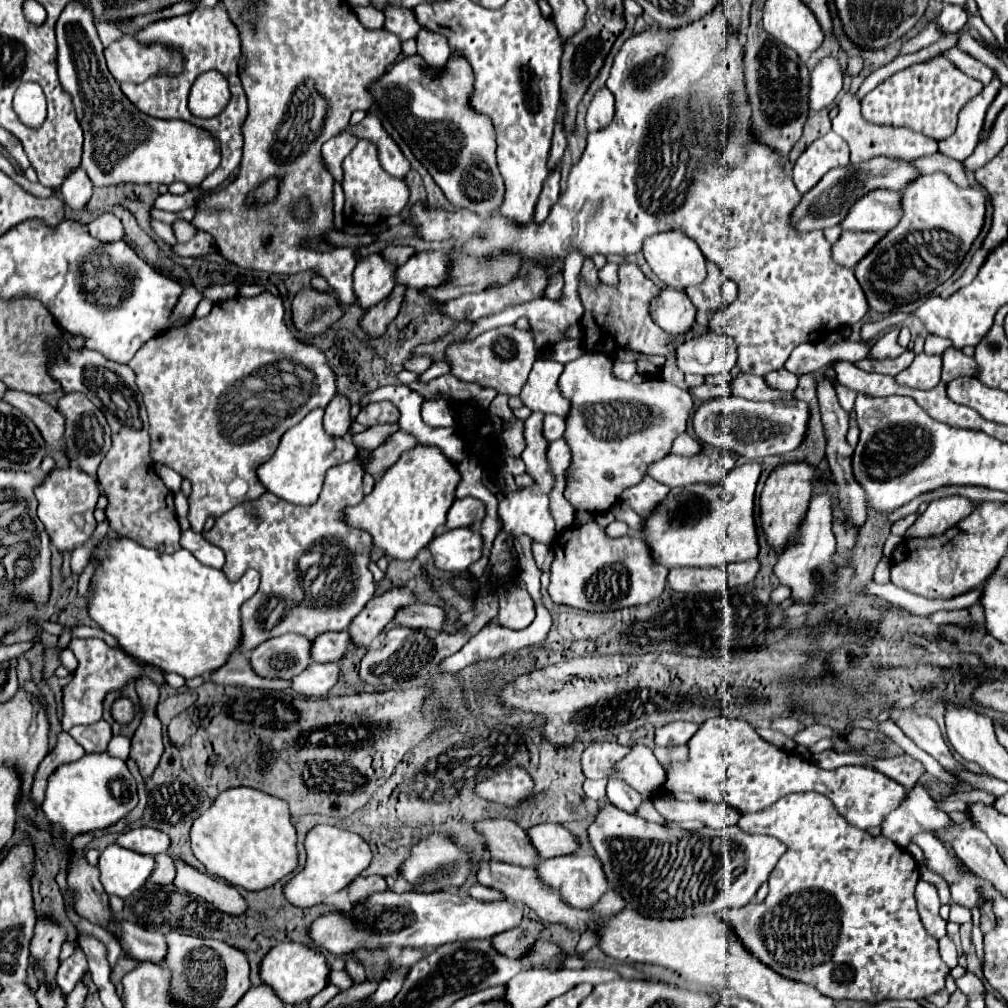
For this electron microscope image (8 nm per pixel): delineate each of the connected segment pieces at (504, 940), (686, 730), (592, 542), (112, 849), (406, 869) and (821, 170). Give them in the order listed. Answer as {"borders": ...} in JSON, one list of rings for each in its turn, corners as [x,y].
{"borders":[[[[523,916],[519,926],[505,930],[497,936],[491,936],[491,944],[503,956],[507,956],[515,962],[521,962],[527,954],[531,954],[535,942],[543,936],[543,930],[545,930],[545,926],[541,922]]],[[[671,722],[655,730],[655,744],[657,746],[673,746],[673,744],[687,744],[689,738],[699,730],[699,724],[693,722]]],[[[597,522],[571,526],[553,542],[555,560],[551,564],[549,596],[557,604],[589,612],[607,612],[637,604],[647,604],[661,596],[667,568],[651,564],[647,546],[637,536],[607,538]]],[[[111,844],[101,852],[97,866],[105,892],[127,898],[145,884],[155,868],[155,860],[153,856],[143,856]]],[[[431,834],[425,840],[421,840],[415,850],[411,852],[409,860],[405,860],[401,868],[401,876],[411,882],[413,890],[425,892],[425,890],[457,890],[469,876],[469,856],[465,848],[459,848],[453,844],[445,834]]],[[[833,132],[817,138],[795,162],[793,182],[801,194],[811,190],[829,170],[849,164],[847,144]]]]}

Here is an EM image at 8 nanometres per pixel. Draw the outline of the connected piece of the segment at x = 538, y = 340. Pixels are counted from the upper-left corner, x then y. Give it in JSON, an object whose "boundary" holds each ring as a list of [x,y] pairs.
{"boundary":[[[571,256],[571,260],[567,260],[567,268],[563,270],[565,286],[563,286],[563,296],[559,300],[549,300],[549,298],[533,300],[531,304],[519,304],[515,308],[505,308],[503,312],[499,312],[495,316],[485,316],[483,320],[479,320],[479,324],[473,324],[473,330],[469,332],[467,338],[475,338],[477,334],[481,334],[485,330],[491,330],[491,328],[511,326],[513,322],[517,322],[519,318],[525,316],[529,320],[529,326],[531,326],[531,332],[533,332],[537,350],[545,350],[545,348],[555,346],[561,340],[567,340],[569,326],[579,324],[581,322],[581,316],[585,312],[583,302],[581,302],[581,296],[579,296],[579,270],[581,270],[581,266],[583,266],[583,260],[579,260],[579,256]]]}

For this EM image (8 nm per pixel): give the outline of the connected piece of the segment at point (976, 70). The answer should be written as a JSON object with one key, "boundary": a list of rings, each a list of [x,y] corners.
{"boundary":[[[949,48],[945,52],[941,52],[941,56],[945,56],[947,60],[951,60],[959,70],[963,70],[967,76],[971,78],[977,78],[981,80],[983,84],[989,84],[991,76],[993,76],[993,70],[989,66],[985,66],[983,62],[979,62],[977,58],[961,52],[959,48]]]}

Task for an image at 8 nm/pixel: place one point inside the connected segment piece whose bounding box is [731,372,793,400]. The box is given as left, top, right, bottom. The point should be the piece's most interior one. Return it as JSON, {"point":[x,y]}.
{"point":[753,387]}

